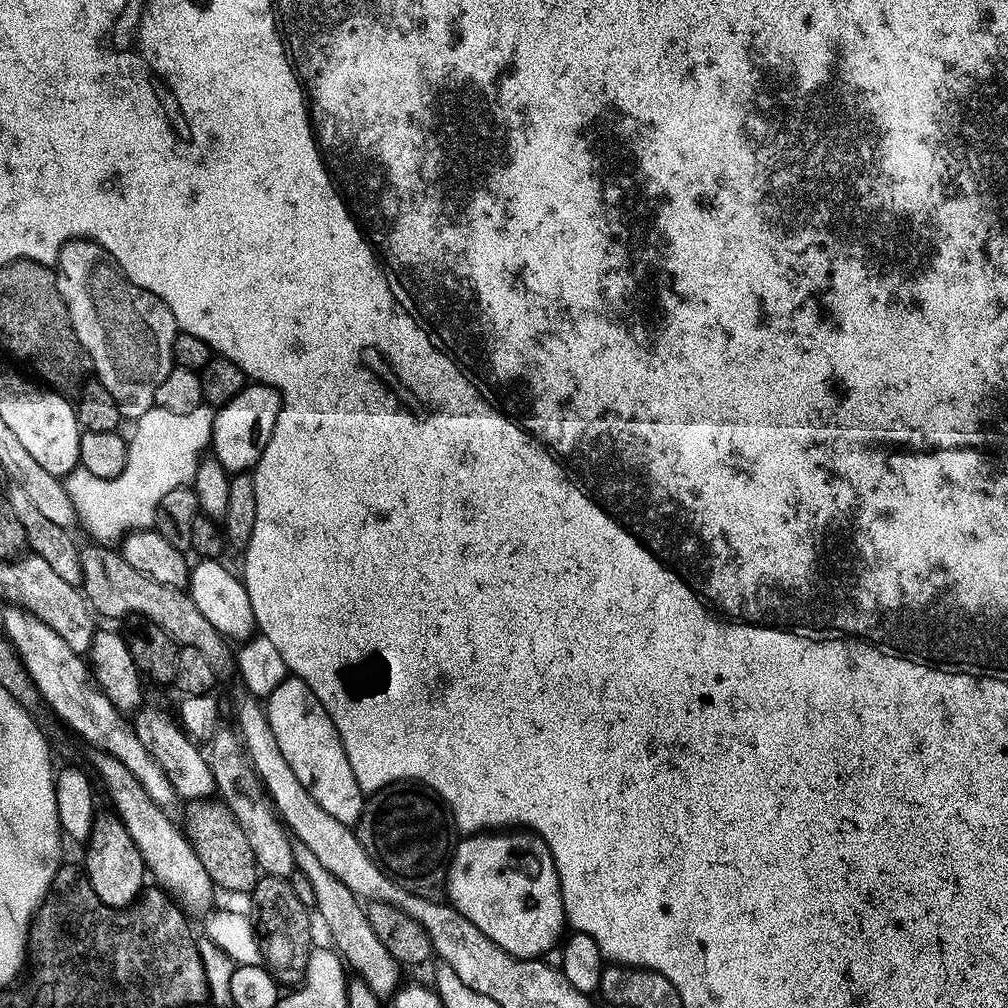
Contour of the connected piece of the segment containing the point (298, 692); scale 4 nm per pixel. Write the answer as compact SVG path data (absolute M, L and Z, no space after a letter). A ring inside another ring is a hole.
M289 675L280 683L278 690L267 693L266 711L278 750L282 750L282 758L290 762L290 770L298 774L298 782L306 786L314 802L318 802L326 814L332 814L343 824L355 825L364 811L366 793L358 786L354 770L350 770L350 758L346 758L346 750L334 722L310 686L297 676Z

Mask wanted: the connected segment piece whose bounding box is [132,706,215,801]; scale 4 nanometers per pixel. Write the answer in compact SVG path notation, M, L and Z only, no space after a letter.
M141 707L133 715L132 725L138 740L170 779L177 797L185 801L211 797L215 791L215 782L205 753L198 750L197 743L174 720L172 722L164 711L148 707Z

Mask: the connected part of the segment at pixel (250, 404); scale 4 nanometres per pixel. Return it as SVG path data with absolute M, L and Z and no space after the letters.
M249 383L234 398L230 398L230 402L215 409L216 417L212 423L212 443L210 445L211 455L222 464L229 474L255 469L256 463L262 458L262 454L274 434L274 422L278 422L280 409L280 393L276 389L269 388L267 384Z

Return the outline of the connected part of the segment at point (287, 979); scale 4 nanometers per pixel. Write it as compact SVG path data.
M261 875L252 888L250 899L252 908L256 911L254 924L258 929L259 951L262 953L263 963L275 973L281 985L299 985L304 979L308 954L314 947L310 909L298 902L290 880L282 876Z

